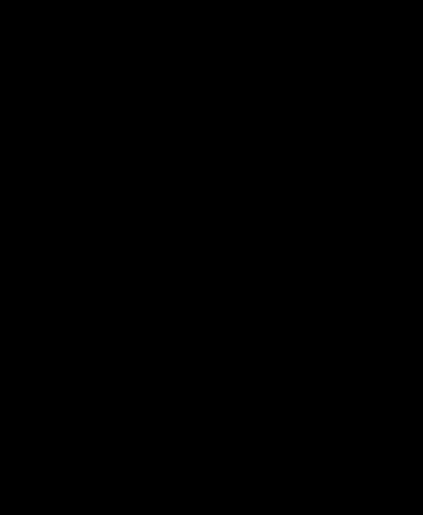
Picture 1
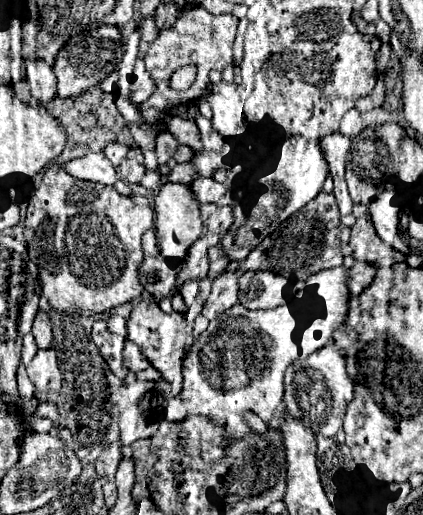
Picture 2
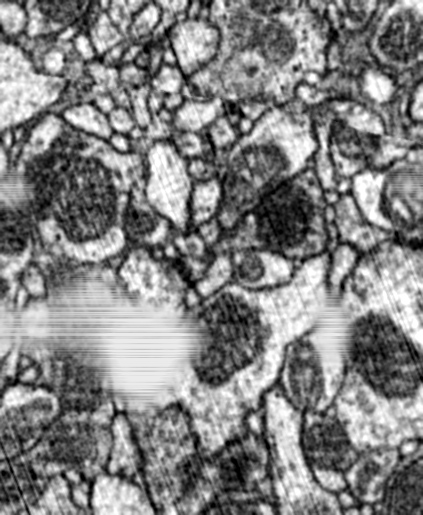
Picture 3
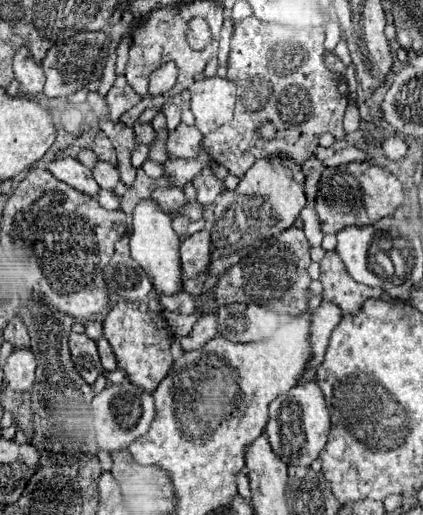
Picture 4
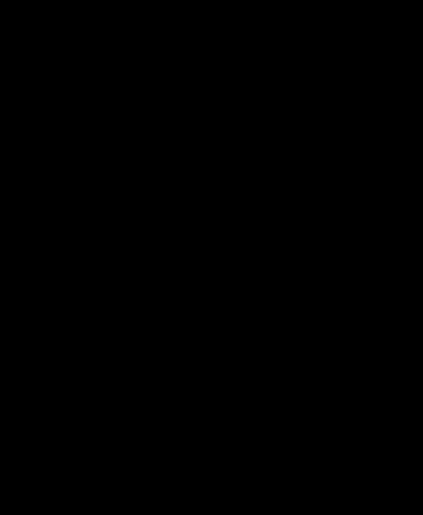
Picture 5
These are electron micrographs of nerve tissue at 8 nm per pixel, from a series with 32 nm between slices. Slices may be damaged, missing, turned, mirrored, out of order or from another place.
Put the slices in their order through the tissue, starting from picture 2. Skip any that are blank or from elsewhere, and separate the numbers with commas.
2, 3, 4

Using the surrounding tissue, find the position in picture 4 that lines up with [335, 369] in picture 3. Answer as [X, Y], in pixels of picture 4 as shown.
[320, 424]

